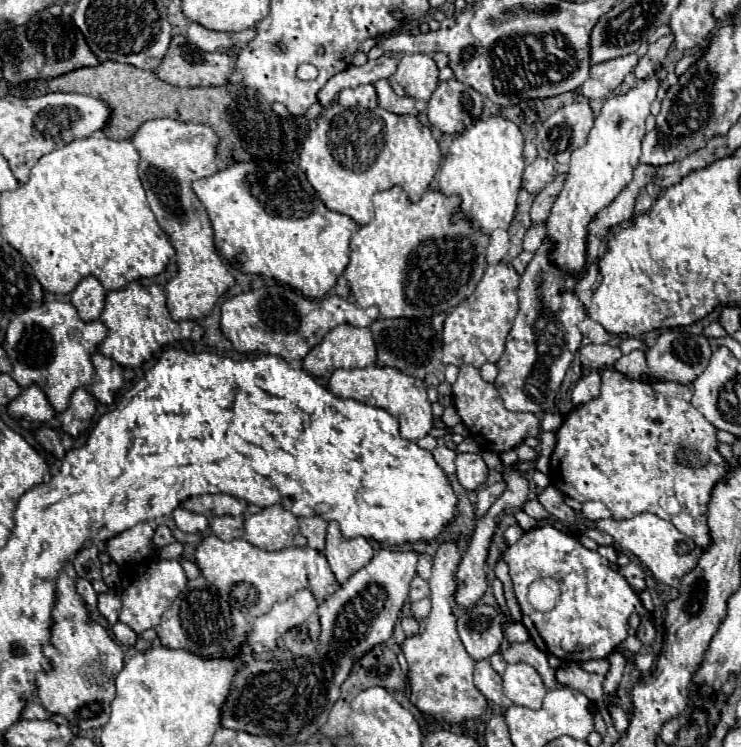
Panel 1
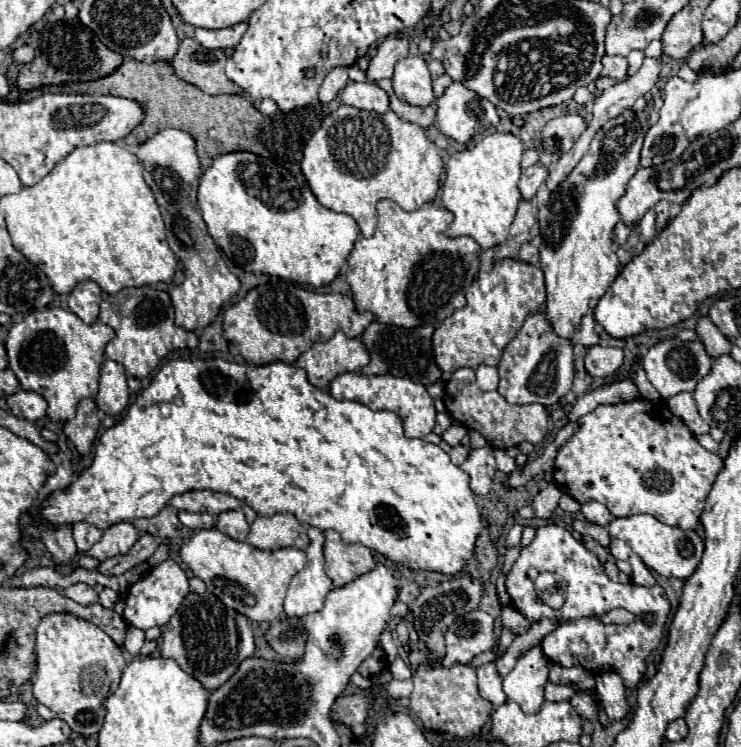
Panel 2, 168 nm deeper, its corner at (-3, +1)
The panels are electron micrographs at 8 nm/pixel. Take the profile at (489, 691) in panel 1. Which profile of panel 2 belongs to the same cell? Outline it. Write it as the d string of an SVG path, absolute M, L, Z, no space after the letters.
M485 663L485 665L477 667L477 679L479 679L481 697L491 701L491 705L495 705L495 709L507 701L507 695L503 693L503 687L501 687L503 679L499 677L495 663Z

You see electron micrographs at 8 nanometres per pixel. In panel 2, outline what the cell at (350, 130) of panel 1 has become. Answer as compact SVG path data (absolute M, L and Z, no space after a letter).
M341 105L337 111L325 117L321 123L321 129L311 135L303 149L301 159L301 171L309 183L309 189L313 191L315 199L333 211L341 211L351 215L363 237L371 237L375 233L377 225L377 213L375 203L379 199L391 199L395 201L403 211L415 211L423 203L429 203L435 199L439 191L439 179L443 173L443 161L439 157L439 149L435 143L425 135L425 131L419 125L401 121L393 111L387 111L385 115L377 115L373 111L359 111L349 105Z

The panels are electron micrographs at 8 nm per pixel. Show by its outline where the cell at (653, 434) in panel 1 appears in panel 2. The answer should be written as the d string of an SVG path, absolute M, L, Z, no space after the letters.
M635 399L631 403L599 405L595 411L581 417L577 433L571 437L569 443L559 449L555 457L553 479L561 493L571 495L581 505L587 501L599 501L615 517L647 513L665 525L679 529L695 529L705 499L721 469L723 461L695 441L693 433L679 417L669 411L665 401Z

